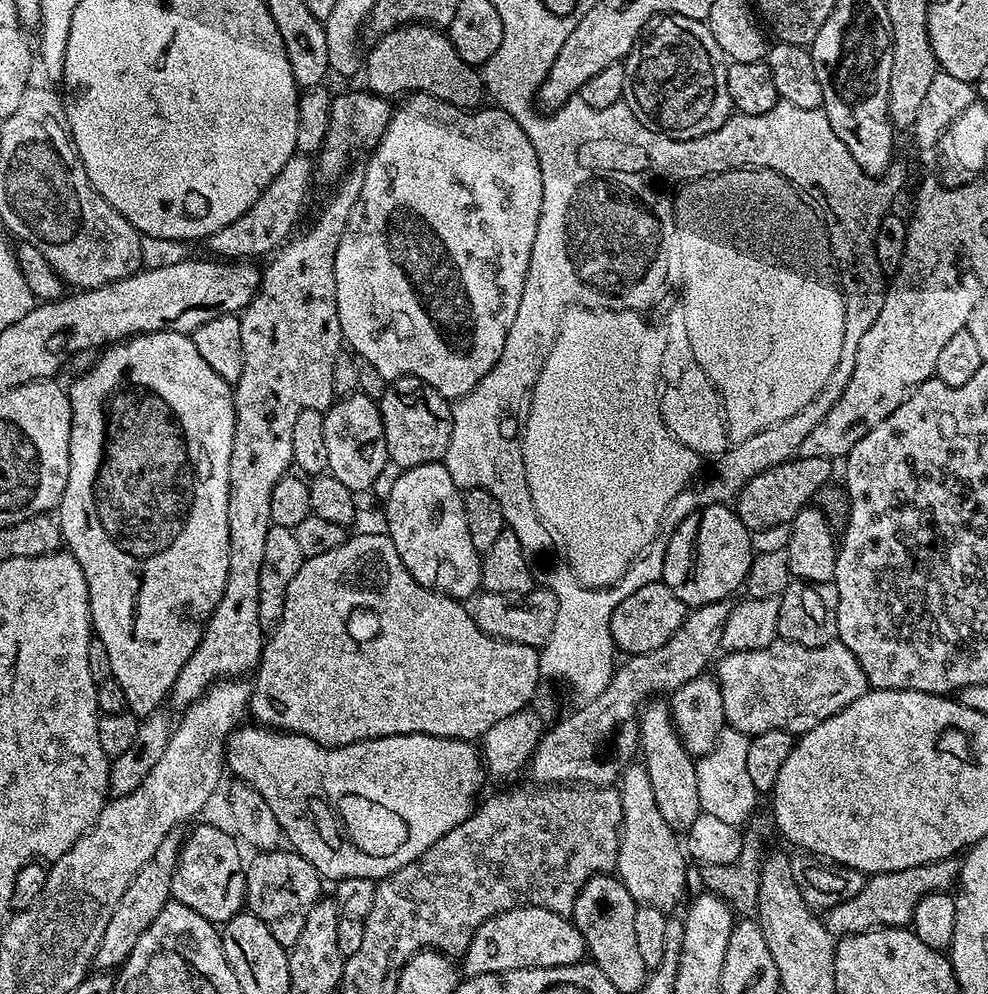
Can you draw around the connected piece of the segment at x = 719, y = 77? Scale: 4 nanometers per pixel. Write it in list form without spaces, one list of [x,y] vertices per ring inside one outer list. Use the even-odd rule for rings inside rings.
[[[671,14],[659,17],[658,23],[637,43],[623,65],[626,74],[623,103],[642,126],[658,134],[666,134],[675,140],[698,138],[718,130],[733,115],[730,90],[726,90],[729,61],[705,21]]]

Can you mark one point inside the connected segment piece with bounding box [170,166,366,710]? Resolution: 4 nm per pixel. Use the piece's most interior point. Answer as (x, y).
(291, 338)

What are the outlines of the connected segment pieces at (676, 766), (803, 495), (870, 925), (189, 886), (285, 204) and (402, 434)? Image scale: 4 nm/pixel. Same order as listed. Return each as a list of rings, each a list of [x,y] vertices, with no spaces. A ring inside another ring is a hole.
[[[656,698],[640,709],[640,752],[642,763],[650,778],[650,787],[654,790],[654,799],[658,801],[658,810],[678,834],[687,834],[694,826],[694,818],[701,813],[698,796],[697,761],[682,746],[680,736],[672,721],[672,709],[663,699]]]
[[[793,458],[782,462],[762,474],[758,474],[758,478],[750,478],[750,482],[746,482],[744,489],[735,497],[734,510],[738,514],[738,518],[750,530],[776,528],[779,524],[791,525],[792,519],[815,501],[816,492],[821,486],[833,479],[832,467],[834,467],[833,461],[826,458]]]
[[[955,859],[939,860],[933,864],[910,866],[910,870],[878,872],[865,879],[862,890],[854,898],[827,909],[824,925],[834,938],[853,932],[872,932],[877,926],[903,928],[911,925],[914,906],[926,898],[926,894],[949,891],[957,883],[960,864]]]
[[[200,824],[184,837],[178,866],[172,879],[172,900],[190,906],[210,923],[222,926],[245,907],[245,857],[240,857],[241,845],[231,831],[223,832],[216,824]]]
[[[297,154],[290,158],[290,162],[286,162],[286,166],[282,166],[282,170],[280,173],[274,178],[274,182],[270,182],[270,186],[266,186],[266,190],[263,194],[258,198],[258,202],[254,202],[254,206],[250,206],[250,210],[246,210],[246,214],[242,214],[242,218],[234,218],[234,222],[230,222],[230,226],[222,226],[222,230],[218,230],[214,234],[210,234],[206,238],[206,245],[208,244],[208,248],[213,257],[223,258],[228,262],[244,262],[249,258],[256,258],[252,256],[264,256],[267,257],[269,254],[275,253],[277,249],[281,247],[297,231],[296,228],[296,219],[300,216],[300,211],[304,208],[304,195],[308,192],[308,179],[314,176],[314,160],[311,155],[308,154]]]
[[[400,376],[397,380],[388,381],[388,385],[386,386],[386,390],[382,394],[382,398],[378,401],[380,405],[380,417],[382,418],[382,426],[384,427],[384,437],[386,438],[386,450],[388,451],[388,459],[394,465],[397,464],[397,469],[403,470],[405,468],[413,468],[414,466],[422,466],[423,464],[434,464],[440,461],[443,461],[444,456],[447,454],[447,447],[450,444],[451,438],[451,428],[452,428],[452,407],[453,405],[450,403],[449,397],[443,396],[442,394],[438,394],[438,390],[434,390],[434,386],[430,386],[426,383],[422,378],[414,378],[413,376]]]

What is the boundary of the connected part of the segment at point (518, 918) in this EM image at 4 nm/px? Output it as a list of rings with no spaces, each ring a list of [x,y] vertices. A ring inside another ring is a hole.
[[[538,906],[511,908],[491,916],[474,934],[470,946],[462,957],[462,972],[465,977],[481,976],[482,974],[498,974],[506,970],[522,970],[523,968],[549,968],[550,966],[570,966],[579,964],[585,959],[586,947],[584,935],[578,930],[568,916],[559,916],[557,912],[542,910]]]

